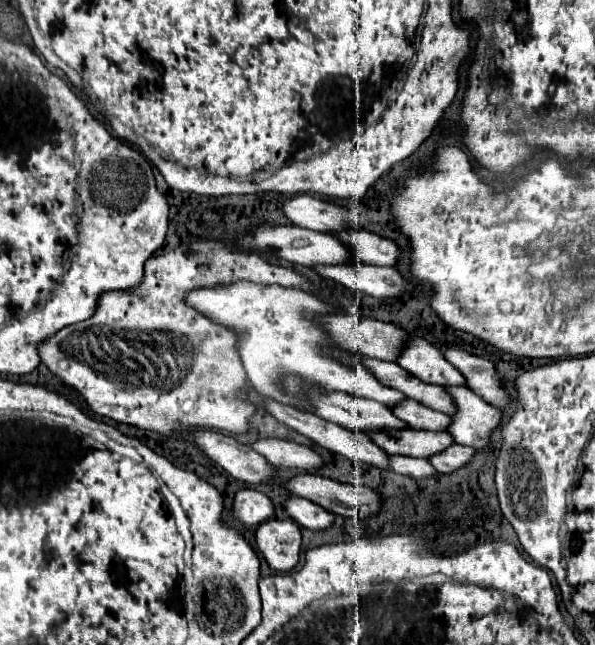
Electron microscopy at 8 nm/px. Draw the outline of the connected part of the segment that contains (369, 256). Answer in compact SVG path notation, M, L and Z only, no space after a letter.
M343 230L343 232L337 232L335 236L341 242L353 246L357 258L365 264L395 266L401 256L401 250L395 240L377 236L367 230Z

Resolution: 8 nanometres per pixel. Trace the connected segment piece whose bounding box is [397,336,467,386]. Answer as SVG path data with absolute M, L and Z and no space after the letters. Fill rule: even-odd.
M413 336L409 344L405 344L405 350L401 352L401 358L397 360L397 364L405 368L409 374L413 374L415 378L429 384L467 386L461 372L457 372L457 368L453 368L445 360L443 352L417 336Z

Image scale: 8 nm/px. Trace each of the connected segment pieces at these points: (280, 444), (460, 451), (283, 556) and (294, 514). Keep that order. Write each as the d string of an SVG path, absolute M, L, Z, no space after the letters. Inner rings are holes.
M277 438L257 440L253 442L253 448L259 454L263 454L269 464L277 468L295 468L301 472L315 472L325 466L323 458L317 452L289 440L277 440Z
M453 444L453 446L449 446L445 452L431 456L429 462L433 464L433 468L437 468L437 472L441 472L441 474L451 474L451 472L467 466L467 464L473 460L475 454L477 454L477 450L473 450L471 446Z
M267 520L257 532L257 546L267 564L277 572L289 572L299 562L301 530L293 520Z
M299 496L289 498L285 502L285 510L299 526L309 528L313 532L327 530L335 520L335 514L331 514L329 510L317 506L315 502L311 502L307 498L299 498Z

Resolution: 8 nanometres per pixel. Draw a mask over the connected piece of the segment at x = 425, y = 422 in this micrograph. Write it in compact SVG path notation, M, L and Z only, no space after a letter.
M403 400L393 408L395 416L405 420L411 428L417 430L431 430L431 432L443 432L449 428L449 416L437 410L431 410L415 400Z

